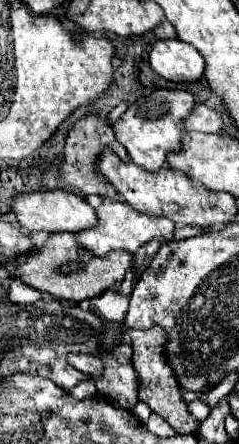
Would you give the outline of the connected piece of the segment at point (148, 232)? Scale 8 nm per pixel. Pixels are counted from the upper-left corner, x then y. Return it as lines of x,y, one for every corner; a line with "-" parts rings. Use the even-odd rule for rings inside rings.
110,198
102,200
102,204
96,208
96,216
98,216
98,224
94,228
80,230
76,234
76,242
82,248
90,250
94,256
106,256
112,250
126,250
130,254
136,254
138,248
144,246
146,242
150,242
154,236
170,238
172,232
176,230
176,224
172,224
172,220
168,220
164,216
140,214
134,208
130,208
126,202
118,202
118,200
110,200

